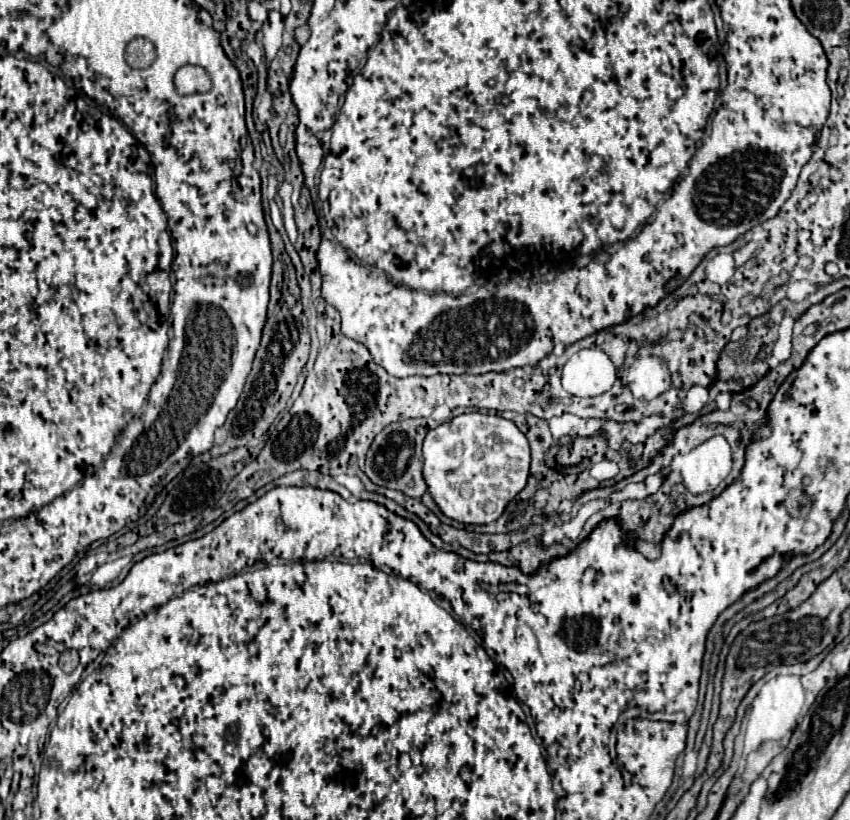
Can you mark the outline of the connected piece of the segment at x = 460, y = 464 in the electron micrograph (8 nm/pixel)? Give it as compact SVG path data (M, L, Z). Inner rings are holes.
M465 413L427 433L423 477L439 509L461 523L495 521L507 503L527 485L529 443L513 421L495 413Z

